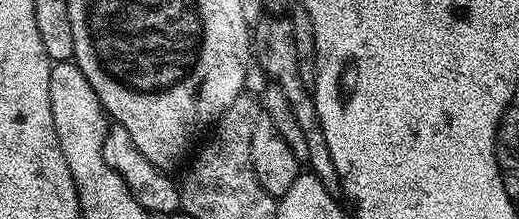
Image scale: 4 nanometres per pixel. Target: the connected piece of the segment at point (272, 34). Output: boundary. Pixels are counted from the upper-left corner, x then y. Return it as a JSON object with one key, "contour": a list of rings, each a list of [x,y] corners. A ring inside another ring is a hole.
{"contour":[[[263,16],[259,23],[253,26],[253,54],[263,65],[263,70],[268,74],[274,85],[281,87],[289,100],[289,108],[293,108],[293,116],[297,116],[297,124],[301,124],[301,132],[305,132],[305,144],[309,147],[309,156],[305,160],[310,173],[325,184],[331,194],[338,195],[341,187],[337,168],[333,168],[333,156],[329,156],[329,144],[325,144],[325,132],[321,132],[321,124],[317,116],[317,108],[312,91],[304,86],[301,80],[301,68],[297,56],[297,44],[293,36],[293,24],[287,16]]]}

